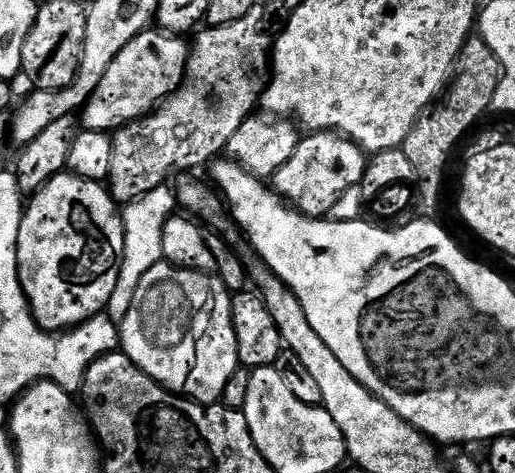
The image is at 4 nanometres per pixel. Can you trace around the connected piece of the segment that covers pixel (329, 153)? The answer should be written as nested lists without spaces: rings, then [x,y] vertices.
[[[312,132],[301,137],[298,148],[274,175],[274,189],[294,210],[307,218],[331,215],[342,192],[360,185],[369,159],[353,139],[339,132]]]

